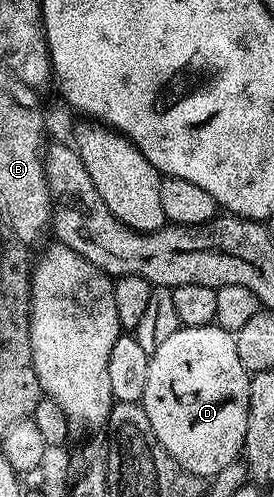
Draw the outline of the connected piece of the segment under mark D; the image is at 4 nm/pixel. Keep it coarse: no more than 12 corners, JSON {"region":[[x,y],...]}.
{"region":[[182,326],[140,404],[167,454],[212,478],[242,455],[250,372],[234,333]]}

